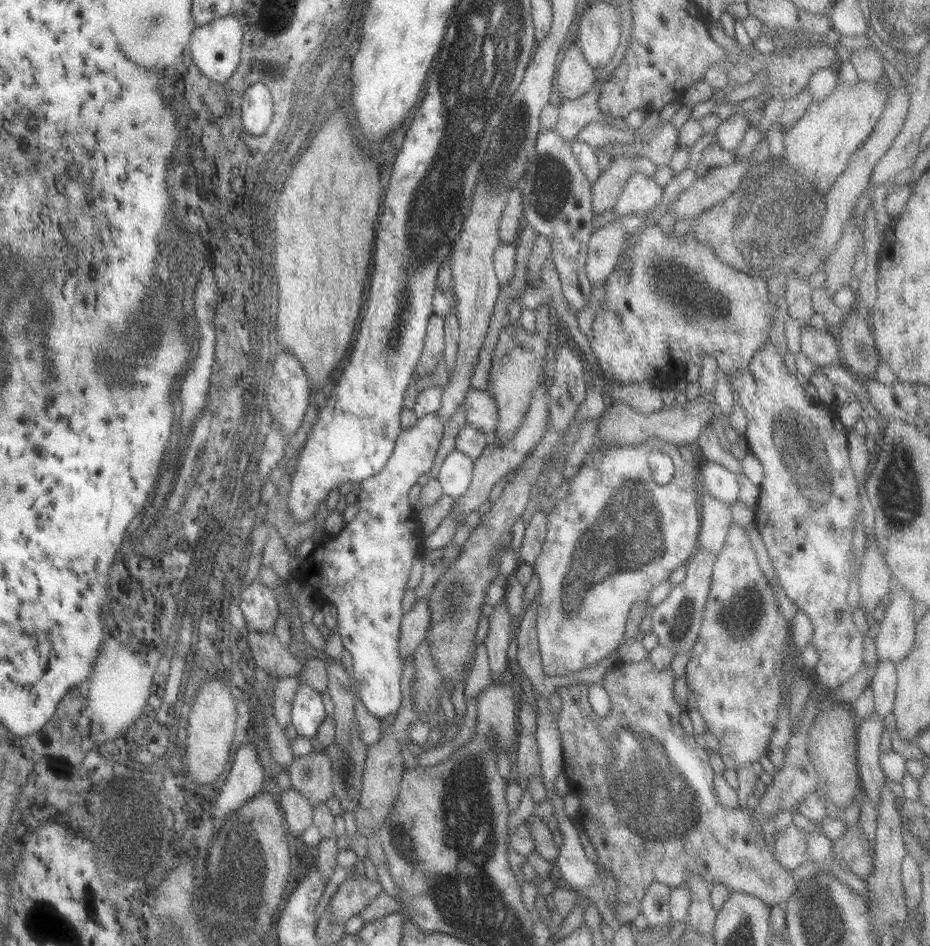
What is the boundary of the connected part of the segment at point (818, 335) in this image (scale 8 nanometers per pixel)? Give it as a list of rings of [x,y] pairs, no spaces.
[[[803,326],[799,338],[799,352],[812,364],[821,367],[831,367],[837,365],[837,362],[841,364],[834,330]]]

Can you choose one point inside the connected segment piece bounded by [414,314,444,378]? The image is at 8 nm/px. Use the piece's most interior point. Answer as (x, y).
(432, 348)

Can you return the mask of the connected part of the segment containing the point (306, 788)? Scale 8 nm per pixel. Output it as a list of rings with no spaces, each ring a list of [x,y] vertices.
[[[313,751],[306,756],[295,757],[283,768],[290,778],[290,788],[305,795],[311,808],[332,797],[331,762],[323,752]]]

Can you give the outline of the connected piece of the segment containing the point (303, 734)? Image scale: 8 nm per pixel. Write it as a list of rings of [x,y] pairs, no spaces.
[[[307,684],[297,686],[290,710],[290,725],[300,740],[311,739],[324,719],[324,706],[319,692]]]

